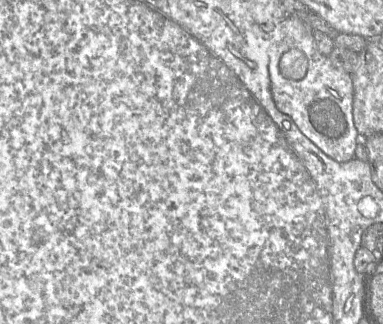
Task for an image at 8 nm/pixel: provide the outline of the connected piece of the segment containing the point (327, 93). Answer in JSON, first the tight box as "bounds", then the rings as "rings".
{"bounds":[268,16,362,162],"rings":[[[286,16],[286,18],[279,24],[277,27],[273,41],[269,47],[269,65],[268,65],[269,79],[271,92],[273,96],[274,103],[276,107],[283,113],[289,115],[295,124],[298,126],[299,130],[310,140],[312,141],[321,151],[323,151],[327,156],[332,158],[337,162],[347,162],[355,157],[355,149],[356,145],[359,142],[360,138],[362,138],[357,131],[354,125],[353,119],[353,96],[354,96],[354,88],[352,82],[351,73],[346,73],[342,69],[338,69],[335,67],[329,56],[325,56],[321,54],[317,48],[314,31],[313,29],[303,22],[297,16]]]}

